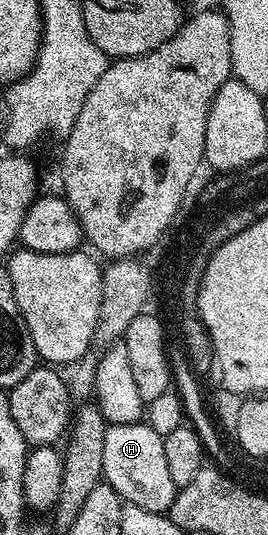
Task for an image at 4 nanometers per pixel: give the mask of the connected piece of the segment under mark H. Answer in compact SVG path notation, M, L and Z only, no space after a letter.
M141 420L134 424L109 426L106 432L106 445L102 451L103 481L109 482L118 492L118 496L127 505L137 506L146 512L167 515L174 504L178 487L170 480L170 471L166 464L164 438Z

